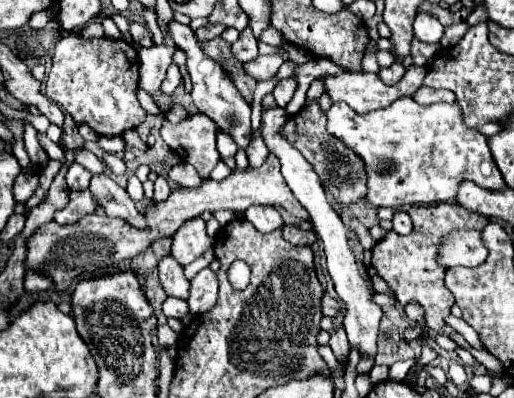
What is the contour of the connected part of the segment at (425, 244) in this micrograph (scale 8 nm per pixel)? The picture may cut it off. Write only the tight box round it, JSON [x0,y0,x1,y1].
[370,202,488,341]

